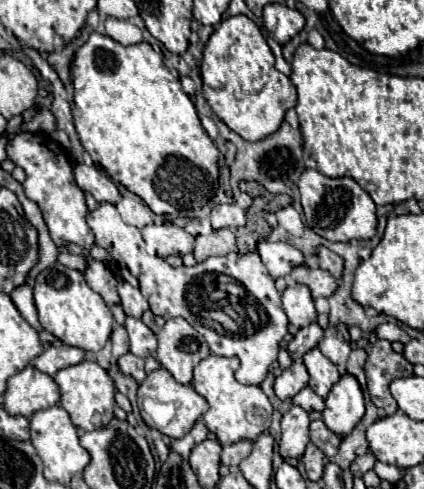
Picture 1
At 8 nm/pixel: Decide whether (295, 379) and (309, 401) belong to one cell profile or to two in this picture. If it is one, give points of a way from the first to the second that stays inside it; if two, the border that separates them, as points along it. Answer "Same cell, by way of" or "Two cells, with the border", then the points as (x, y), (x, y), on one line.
Two cells, with the border (290, 400), (296, 394), (298, 394), (298, 392), (300, 392), (302, 388), (305, 388), (308, 385)

